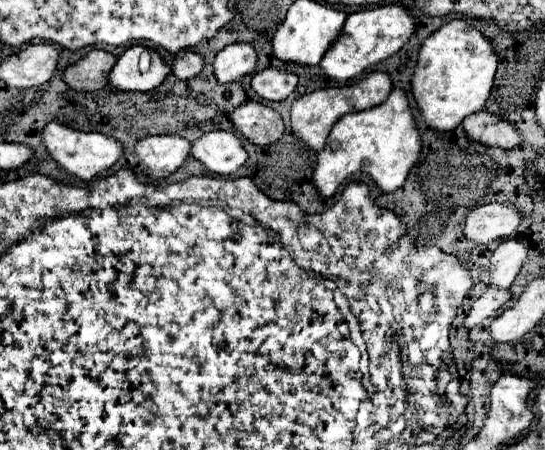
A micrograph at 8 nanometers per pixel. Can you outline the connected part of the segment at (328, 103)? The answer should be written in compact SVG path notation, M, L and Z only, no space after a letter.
M369 72L363 80L351 84L351 86L313 90L309 94L303 94L299 100L295 100L295 104L291 108L291 128L309 148L321 150L325 146L325 140L327 140L333 124L341 116L345 116L349 112L367 110L367 108L373 108L373 106L385 102L391 88L393 88L393 82L391 82L389 74L385 74L385 72Z

